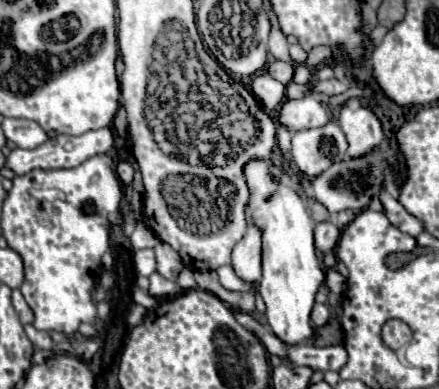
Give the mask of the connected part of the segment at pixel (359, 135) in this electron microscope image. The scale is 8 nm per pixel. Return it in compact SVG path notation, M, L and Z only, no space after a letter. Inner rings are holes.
M348 104L340 106L340 116L338 122L348 138L348 154L358 158L376 148L382 138L384 130L378 120L378 116L372 110L350 110Z

